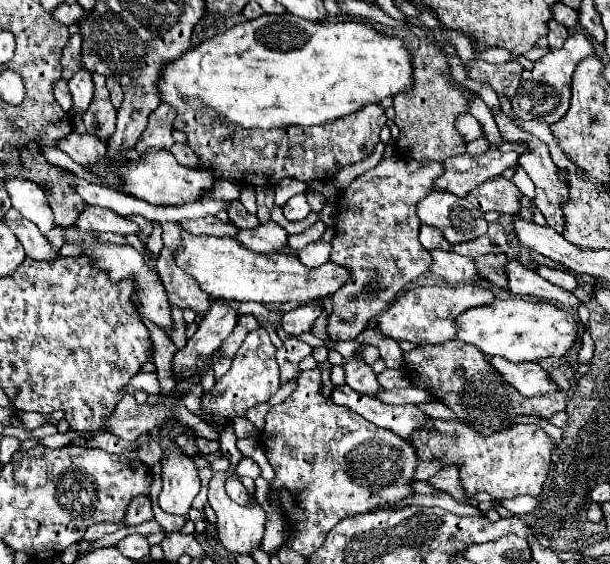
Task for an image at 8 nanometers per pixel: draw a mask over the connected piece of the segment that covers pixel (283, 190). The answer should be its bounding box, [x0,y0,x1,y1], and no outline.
[275,178,307,206]

